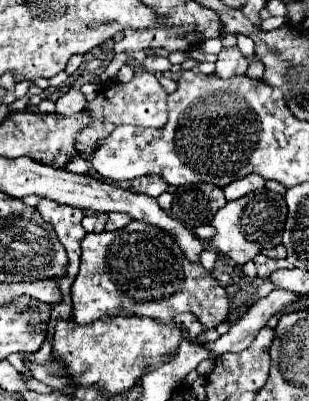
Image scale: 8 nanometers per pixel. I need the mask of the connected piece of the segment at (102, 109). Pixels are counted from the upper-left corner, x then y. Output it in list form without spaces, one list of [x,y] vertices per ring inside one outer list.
[[[148,71],[134,73],[134,79],[128,81],[128,83],[118,83],[118,81],[106,83],[100,89],[100,93],[96,95],[96,99],[86,103],[84,113],[88,113],[92,121],[76,137],[78,155],[84,161],[88,161],[90,153],[94,151],[94,147],[102,139],[106,139],[116,125],[128,123],[128,125],[136,125],[136,127],[162,127],[166,123],[166,117],[168,117],[166,115],[166,99],[168,99],[168,93],[158,83],[158,79]]]

